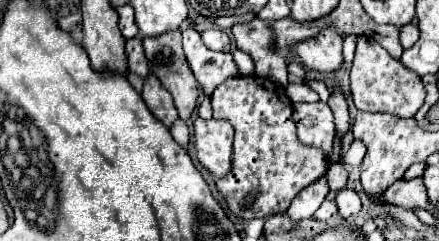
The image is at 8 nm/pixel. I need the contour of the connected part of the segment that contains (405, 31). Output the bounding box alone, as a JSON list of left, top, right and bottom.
[401,25,419,49]

